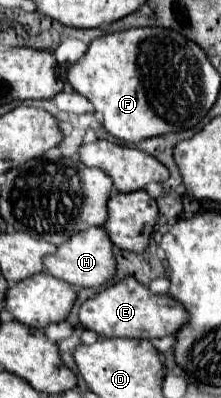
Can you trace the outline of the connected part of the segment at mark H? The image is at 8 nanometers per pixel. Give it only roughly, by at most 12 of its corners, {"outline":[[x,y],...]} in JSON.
{"outline":[[101,227],[71,235],[43,259],[49,275],[81,289],[115,273]]}

